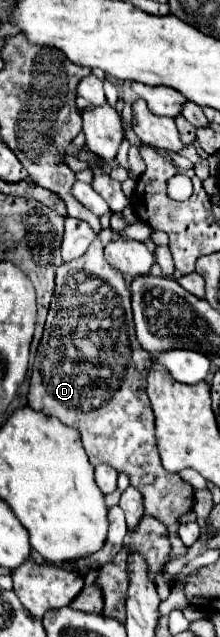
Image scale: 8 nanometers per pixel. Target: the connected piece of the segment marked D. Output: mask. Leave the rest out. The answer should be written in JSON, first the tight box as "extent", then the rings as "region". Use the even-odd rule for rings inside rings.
{"extent":[29,239,193,561],"region":[[[99,239],[93,241],[91,249],[79,261],[63,263],[55,275],[55,293],[51,299],[51,307],[47,313],[45,333],[41,337],[37,357],[33,361],[31,387],[29,387],[29,407],[41,411],[45,415],[57,417],[61,423],[75,427],[81,433],[83,447],[91,465],[107,463],[117,471],[129,475],[131,485],[141,491],[145,499],[145,513],[159,519],[171,539],[171,557],[169,561],[183,557],[187,547],[179,541],[175,523],[183,513],[193,507],[193,487],[189,483],[181,483],[175,473],[163,469],[159,461],[159,451],[155,445],[155,417],[151,403],[147,405],[147,373],[151,369],[153,355],[141,347],[135,337],[133,313],[131,313],[131,293],[129,283],[107,265],[103,257],[103,245]]]}

